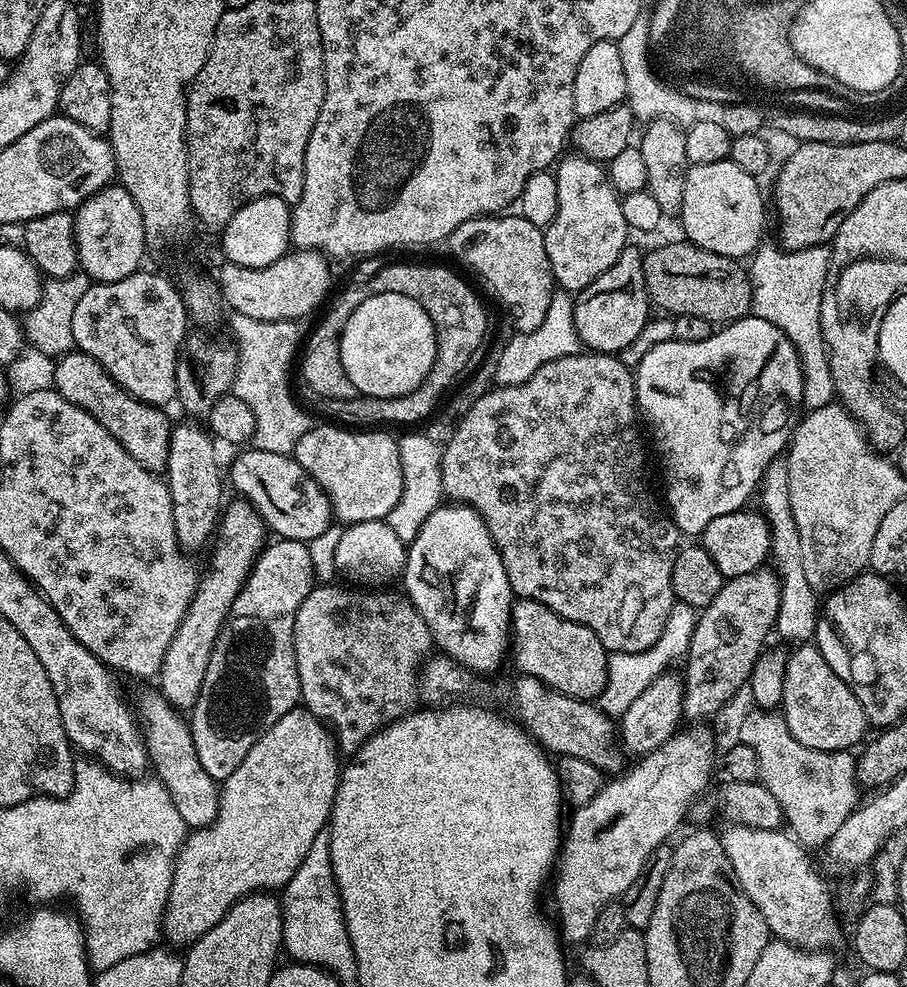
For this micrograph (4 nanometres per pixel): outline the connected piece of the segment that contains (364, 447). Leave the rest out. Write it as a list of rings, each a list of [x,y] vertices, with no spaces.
[[[327,422],[319,428],[313,426],[304,434],[294,451],[294,459],[318,482],[320,489],[332,504],[332,515],[341,525],[358,522],[387,520],[390,510],[398,504],[402,496],[402,464],[398,458],[397,437],[388,430],[353,430],[348,426],[337,426]]]

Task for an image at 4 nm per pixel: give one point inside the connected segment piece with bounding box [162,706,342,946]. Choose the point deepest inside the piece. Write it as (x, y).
(271, 809)

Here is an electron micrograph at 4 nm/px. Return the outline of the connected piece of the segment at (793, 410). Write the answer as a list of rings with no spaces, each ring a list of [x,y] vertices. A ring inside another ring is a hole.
[[[746,315],[741,320],[733,320],[713,331],[706,342],[682,342],[678,339],[658,342],[646,354],[640,357],[640,361],[634,365],[634,379],[636,381],[636,407],[639,415],[644,416],[652,423],[652,436],[656,439],[656,448],[660,451],[660,464],[664,467],[664,496],[667,511],[672,521],[676,523],[676,529],[688,538],[699,537],[714,522],[714,518],[722,518],[722,514],[741,511],[748,499],[753,499],[754,493],[759,489],[760,481],[764,478],[765,470],[774,463],[776,456],[787,449],[796,425],[802,416],[804,403],[804,371],[800,365],[800,355],[795,346],[786,338],[774,322],[766,322],[766,318],[758,318],[754,315]]]

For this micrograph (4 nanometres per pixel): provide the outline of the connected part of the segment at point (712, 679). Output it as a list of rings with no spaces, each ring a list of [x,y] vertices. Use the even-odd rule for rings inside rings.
[[[761,566],[755,568],[750,574],[742,574],[741,576],[733,576],[722,586],[722,590],[718,590],[718,598],[714,598],[714,602],[710,602],[710,606],[706,606],[696,617],[696,625],[694,626],[694,634],[690,638],[690,646],[688,647],[688,655],[684,672],[682,671],[682,679],[684,681],[684,716],[692,722],[707,721],[707,716],[712,716],[736,691],[743,689],[747,685],[750,674],[754,670],[754,662],[758,662],[760,653],[765,651],[768,635],[773,635],[776,627],[776,618],[778,616],[778,606],[780,605],[780,577],[776,575],[771,567]]]

